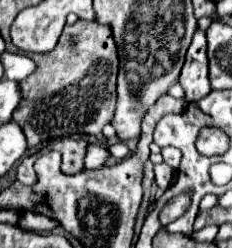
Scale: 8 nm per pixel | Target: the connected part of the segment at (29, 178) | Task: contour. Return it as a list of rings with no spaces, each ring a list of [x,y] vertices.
[[[32,153],[32,155],[24,157],[22,163],[18,165],[16,175],[18,175],[18,181],[20,181],[22,185],[34,185],[34,183],[36,183],[36,179],[38,179],[38,175],[34,173],[34,161],[36,161],[36,159],[38,159],[38,153]]]

